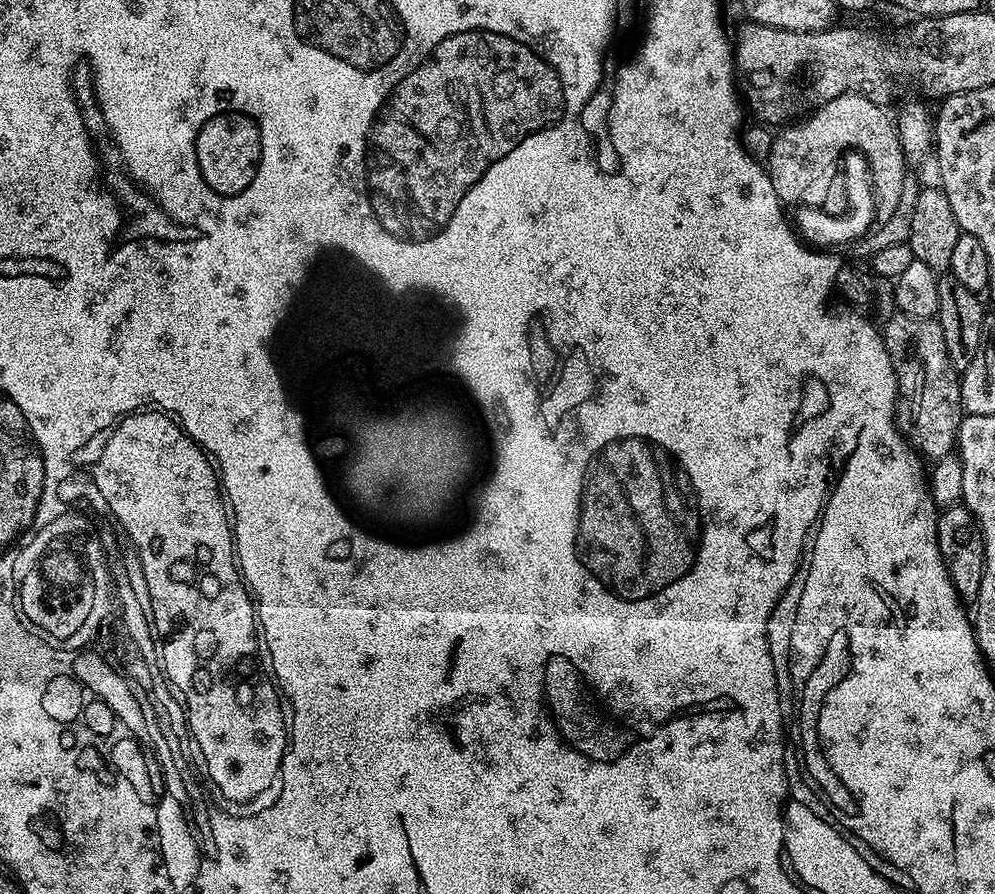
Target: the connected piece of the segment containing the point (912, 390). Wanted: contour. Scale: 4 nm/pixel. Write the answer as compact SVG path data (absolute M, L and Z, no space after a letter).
M897 314L883 321L882 335L886 354L890 354L890 362L896 371L898 393L896 426L900 429L900 435L925 461L941 460L957 447L956 435L966 413L960 401L960 376L950 362L950 356L946 350L946 338L942 338L940 325L936 323L935 319L923 320Z

